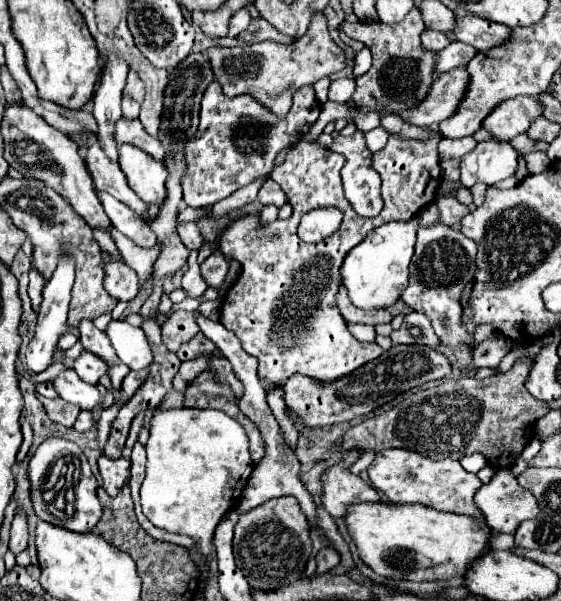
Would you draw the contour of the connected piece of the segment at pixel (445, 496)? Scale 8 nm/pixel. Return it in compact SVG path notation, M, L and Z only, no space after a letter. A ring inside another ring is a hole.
M384 449L376 455L368 467L368 477L376 489L380 489L392 503L420 503L438 511L450 511L484 519L480 509L474 505L474 495L482 487L476 473L468 473L456 459L430 459L408 449Z

